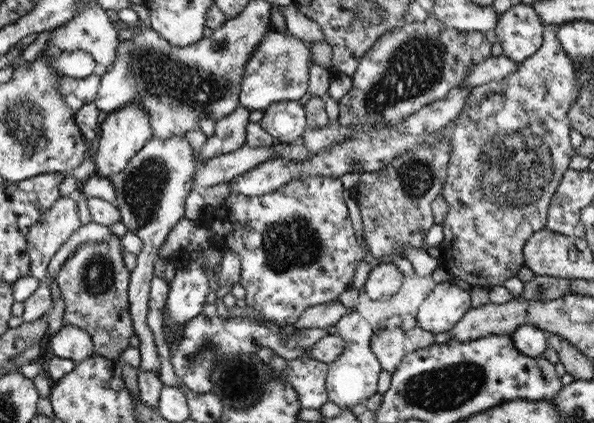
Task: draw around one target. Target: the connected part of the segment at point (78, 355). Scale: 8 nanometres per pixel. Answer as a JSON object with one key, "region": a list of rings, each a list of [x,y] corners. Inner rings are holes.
{"region":[[[63,325],[50,338],[52,340],[50,347],[52,347],[52,353],[55,356],[72,359],[80,363],[94,353],[94,343],[91,335],[79,327]]]}

